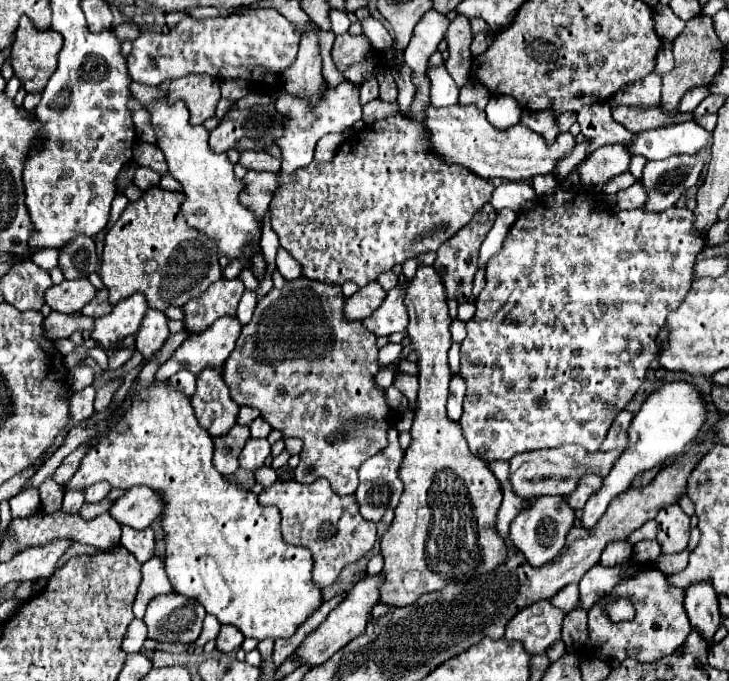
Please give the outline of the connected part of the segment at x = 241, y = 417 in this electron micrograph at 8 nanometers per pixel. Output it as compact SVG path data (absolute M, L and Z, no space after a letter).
M242 407L240 413L238 413L238 423L240 425L250 425L258 415L260 415L258 409L254 409L254 407Z

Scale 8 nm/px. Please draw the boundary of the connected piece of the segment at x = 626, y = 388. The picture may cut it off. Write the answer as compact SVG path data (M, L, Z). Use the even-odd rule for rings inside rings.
M558 189L558 193L552 195L552 197L540 197L532 209L524 211L522 215L518 215L518 219L514 221L514 225L510 227L510 231L508 231L508 235L506 235L506 239L504 239L504 245L502 245L500 253L498 253L496 257L492 257L490 263L488 263L488 267L486 267L486 285L484 285L482 293L476 297L476 301L474 301L474 305L476 305L474 317L466 323L468 335L466 335L466 339L462 341L462 347L460 347L460 373L462 373L464 379L466 379L466 397L464 397L464 413L462 413L462 419L460 419L460 427L462 427L462 433L464 433L466 441L468 441L468 445L470 445L470 451L472 451L476 457L484 459L484 461L492 461L492 459L506 459L506 461L508 461L508 459L512 459L512 455L518 455L518 453L536 451L536 449L550 449L550 447L560 447L560 445L570 445L570 443L582 445L582 447L588 449L588 451L598 451L600 445L602 445L602 441L604 441L604 437L606 437L606 431L610 429L610 423L612 423L612 421L616 419L616 415L626 407L626 403L634 397L634 393L638 391L638 387L640 387L642 381L644 381L644 375L646 375L648 365L660 355L658 333L666 327L666 315L668 315L668 311L672 311L676 305L680 305L680 303L684 301L684 297L688 295L688 291L690 291L690 287L692 287L692 267L694 267L698 255L700 255L702 249L704 249L704 239L698 235L698 231L696 231L696 227L694 227L694 219L696 219L696 217L694 217L694 213L692 213L690 209L672 207L672 209L662 211L662 213L658 213L658 215L652 215L652 213L642 211L642 209L632 209L632 211L610 211L610 209L604 209L604 211L600 211L600 209L598 209L598 199L596 199L596 197L592 199L590 195L586 195L584 189L580 189L582 193L578 193L578 191L576 191L576 193L570 193L570 191L562 191L562 193L560 193L560 191L562 191L562 189Z

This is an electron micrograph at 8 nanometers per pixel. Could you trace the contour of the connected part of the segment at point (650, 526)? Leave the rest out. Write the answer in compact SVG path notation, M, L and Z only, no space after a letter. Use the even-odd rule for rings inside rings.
M648 521L646 525L642 525L640 529L636 529L634 533L632 533L632 537L628 539L632 545L634 543L638 543L640 539L656 539L657 536L657 524L656 521Z

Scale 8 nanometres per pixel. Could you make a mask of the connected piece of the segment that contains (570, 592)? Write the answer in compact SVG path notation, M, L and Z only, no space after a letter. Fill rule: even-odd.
M570 583L568 587L564 587L558 595L550 599L550 603L564 613L572 613L578 607L578 583Z

